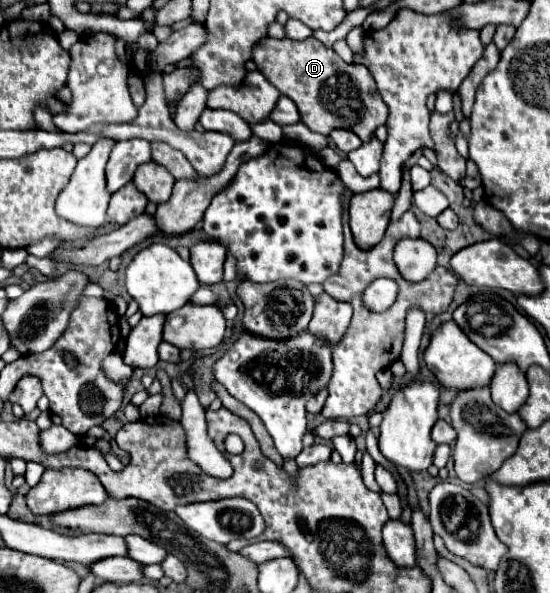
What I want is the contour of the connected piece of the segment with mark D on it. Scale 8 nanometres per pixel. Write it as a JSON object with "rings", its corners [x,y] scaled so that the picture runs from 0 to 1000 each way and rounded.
{"rings":[[[482,61],[460,78],[456,101],[511,159],[536,172],[547,206],[569,223],[595,229],[609,216],[631,216],[656,226],[656,236],[664,239],[675,233],[682,216],[704,202],[704,179],[693,172],[693,159],[671,118],[664,118],[660,108],[624,105],[609,84],[591,81],[569,61],[547,71]]]}

